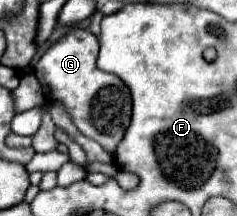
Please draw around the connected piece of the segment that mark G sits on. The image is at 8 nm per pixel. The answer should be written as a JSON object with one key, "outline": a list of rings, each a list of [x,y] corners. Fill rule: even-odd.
{"outline":[[[71,29],[65,37],[61,37],[41,55],[35,65],[35,75],[41,77],[41,83],[47,87],[47,97],[67,107],[79,131],[101,143],[109,153],[113,153],[131,121],[131,93],[129,87],[117,75],[103,73],[101,69],[97,69],[97,51],[99,41],[91,31]],[[101,89],[105,89],[105,93],[101,93]]]}

